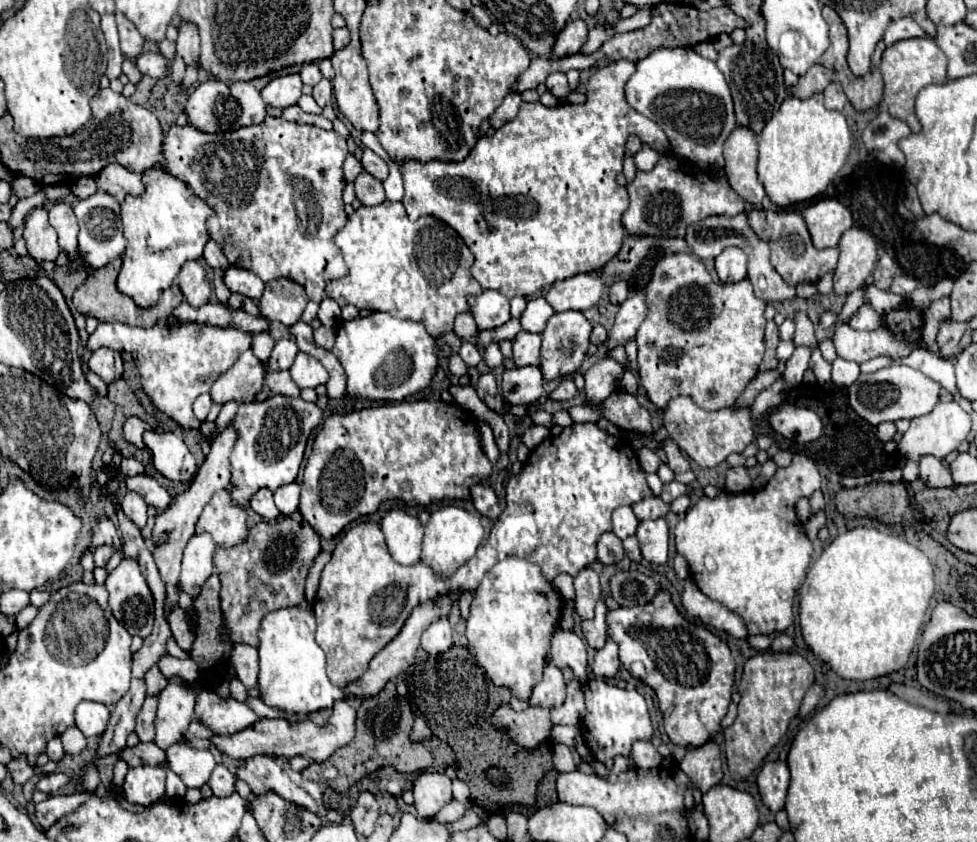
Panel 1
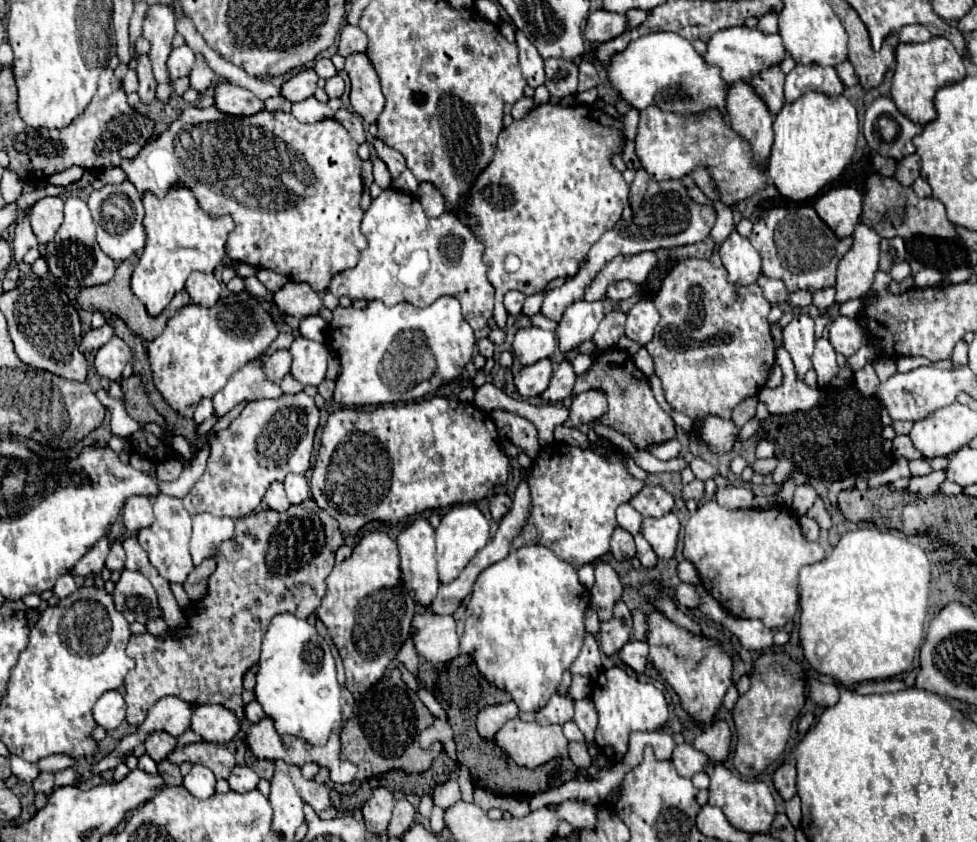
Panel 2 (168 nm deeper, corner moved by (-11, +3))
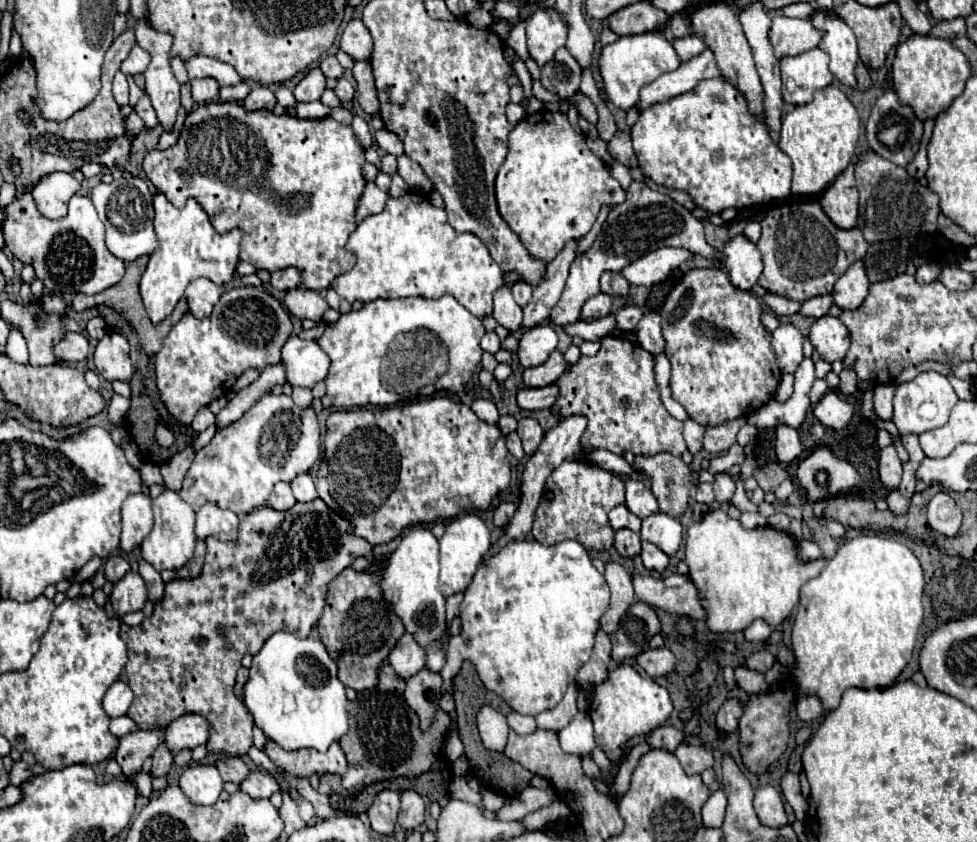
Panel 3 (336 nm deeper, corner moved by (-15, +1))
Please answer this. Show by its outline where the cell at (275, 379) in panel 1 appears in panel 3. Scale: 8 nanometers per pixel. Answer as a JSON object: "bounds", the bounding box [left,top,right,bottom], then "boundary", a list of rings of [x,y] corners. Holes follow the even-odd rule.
{"bounds":[293,387,313,409],"boundary":[[[293,387],[293,401],[295,401],[295,405],[299,405],[301,409],[307,409],[307,407],[311,407],[311,401],[313,401],[311,389]]]}

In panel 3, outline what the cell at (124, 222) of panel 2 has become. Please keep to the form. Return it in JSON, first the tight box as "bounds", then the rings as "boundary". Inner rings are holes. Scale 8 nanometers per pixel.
{"bounds":[91,177,157,263],"boundary":[[[123,177],[109,185],[99,183],[91,191],[91,201],[99,213],[99,219],[107,229],[107,249],[125,263],[135,261],[141,255],[151,255],[157,247],[157,235],[153,229],[153,193],[141,177]]]}

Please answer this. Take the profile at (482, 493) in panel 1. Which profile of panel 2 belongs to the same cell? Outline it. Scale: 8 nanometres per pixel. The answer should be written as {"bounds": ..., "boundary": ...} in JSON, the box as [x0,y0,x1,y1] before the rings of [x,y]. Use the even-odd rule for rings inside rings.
{"bounds":[489,495,511,521],"boundary":[[[495,495],[495,497],[491,499],[491,503],[489,503],[491,517],[493,517],[495,521],[501,521],[501,519],[505,517],[505,513],[509,511],[509,507],[511,507],[509,495]]]}

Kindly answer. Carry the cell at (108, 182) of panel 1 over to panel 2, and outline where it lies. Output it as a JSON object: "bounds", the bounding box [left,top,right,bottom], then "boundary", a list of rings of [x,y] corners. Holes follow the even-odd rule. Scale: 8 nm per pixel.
{"bounds":[121,107,367,293],"boundary":[[[187,107],[181,111],[181,115],[177,117],[177,121],[171,123],[171,127],[159,135],[157,139],[149,141],[143,151],[135,157],[135,159],[123,159],[121,169],[127,175],[127,181],[135,183],[137,191],[145,193],[145,191],[153,191],[157,197],[163,197],[167,193],[167,189],[173,183],[181,183],[187,185],[199,205],[211,215],[211,217],[219,217],[229,213],[235,221],[235,229],[229,233],[227,237],[227,255],[233,261],[239,263],[249,263],[253,267],[263,267],[269,271],[275,271],[279,275],[285,275],[291,281],[305,281],[309,283],[317,293],[325,293],[329,289],[329,283],[333,279],[333,275],[351,269],[357,265],[361,251],[367,247],[367,239],[361,233],[361,219],[363,219],[363,211],[359,207],[359,199],[361,199],[361,191],[363,191],[363,183],[361,183],[361,159],[357,155],[357,143],[351,139],[351,135],[347,133],[347,129],[337,123],[335,119],[323,119],[315,125],[307,125],[307,123],[299,123],[291,113],[283,113],[283,111],[259,111],[257,115],[251,117],[233,117],[233,115],[225,115],[221,111],[217,111],[215,107],[207,107],[207,109],[197,109],[197,107]]]}

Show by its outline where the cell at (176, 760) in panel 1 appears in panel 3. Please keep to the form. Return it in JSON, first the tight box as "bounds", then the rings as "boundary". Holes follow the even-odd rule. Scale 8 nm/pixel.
{"bounds":[179,765,223,805],"boundary":[[[191,765],[183,771],[179,787],[185,797],[195,805],[213,805],[223,791],[223,779],[217,767],[211,765]]]}

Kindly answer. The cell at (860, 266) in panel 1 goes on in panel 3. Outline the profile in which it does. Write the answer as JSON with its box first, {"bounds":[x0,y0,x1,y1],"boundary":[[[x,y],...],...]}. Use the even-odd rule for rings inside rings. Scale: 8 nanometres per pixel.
{"bounds":[831,261,869,309],"boundary":[[[855,261],[849,271],[837,279],[831,297],[839,309],[857,309],[867,297],[867,291],[869,279],[865,275],[865,267],[861,261]]]}

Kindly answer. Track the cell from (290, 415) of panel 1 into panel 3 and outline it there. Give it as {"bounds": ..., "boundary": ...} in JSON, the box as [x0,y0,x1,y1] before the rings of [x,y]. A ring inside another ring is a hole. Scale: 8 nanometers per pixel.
{"bounds":[179,393,319,517],"boundary":[[[265,393],[239,421],[219,429],[211,443],[195,453],[179,495],[193,511],[199,511],[207,501],[215,501],[243,517],[265,505],[277,481],[289,483],[313,467],[319,459],[319,433],[317,415],[311,407],[299,409],[289,395]]]}

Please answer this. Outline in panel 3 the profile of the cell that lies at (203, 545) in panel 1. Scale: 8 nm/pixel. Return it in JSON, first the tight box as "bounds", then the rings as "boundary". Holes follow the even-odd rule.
{"bounds":[195,503,239,541],"boundary":[[[205,503],[197,511],[195,535],[201,539],[213,535],[219,541],[233,541],[237,537],[237,525],[239,525],[239,517],[233,511],[221,509],[215,503]]]}

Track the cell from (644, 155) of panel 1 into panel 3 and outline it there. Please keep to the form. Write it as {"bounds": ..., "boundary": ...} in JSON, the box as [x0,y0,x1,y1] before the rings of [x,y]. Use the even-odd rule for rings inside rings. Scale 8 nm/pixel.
{"bounds":[631,77,791,213],"boundary":[[[725,77],[701,81],[691,93],[645,109],[631,129],[631,141],[649,179],[689,193],[697,207],[709,213],[791,195],[791,159],[771,139],[767,125],[749,111],[743,93]]]}

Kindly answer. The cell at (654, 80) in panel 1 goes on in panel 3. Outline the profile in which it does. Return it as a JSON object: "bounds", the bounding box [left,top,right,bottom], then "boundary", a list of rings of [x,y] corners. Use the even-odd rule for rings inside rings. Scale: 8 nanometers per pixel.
{"bounds":[599,33,681,109],"boundary":[[[641,33],[641,35],[625,35],[619,37],[615,43],[601,47],[599,57],[599,71],[605,83],[605,93],[609,101],[619,109],[629,109],[639,99],[639,89],[659,75],[675,71],[681,65],[673,45],[659,33]]]}

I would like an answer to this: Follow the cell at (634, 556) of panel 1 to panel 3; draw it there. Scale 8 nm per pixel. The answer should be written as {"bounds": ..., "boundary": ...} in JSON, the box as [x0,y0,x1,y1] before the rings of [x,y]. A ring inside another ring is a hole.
{"bounds":[641,541,669,573],"boundary":[[[643,541],[641,559],[643,559],[645,569],[649,569],[649,571],[659,571],[661,573],[669,565],[669,555],[663,553],[657,545],[653,545],[649,541]]]}

